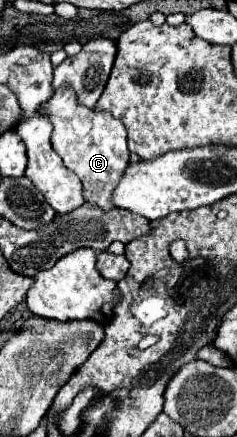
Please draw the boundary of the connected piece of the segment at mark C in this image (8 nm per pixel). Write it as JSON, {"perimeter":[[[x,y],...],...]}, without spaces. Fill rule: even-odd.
{"perimeter":[[[67,86],[55,90],[43,112],[49,114],[49,120],[53,124],[51,146],[63,158],[63,164],[79,176],[85,202],[99,206],[101,210],[113,210],[113,192],[119,184],[119,178],[123,178],[123,170],[127,170],[131,156],[127,148],[125,126],[107,112],[95,112],[81,106],[73,90]]]}

